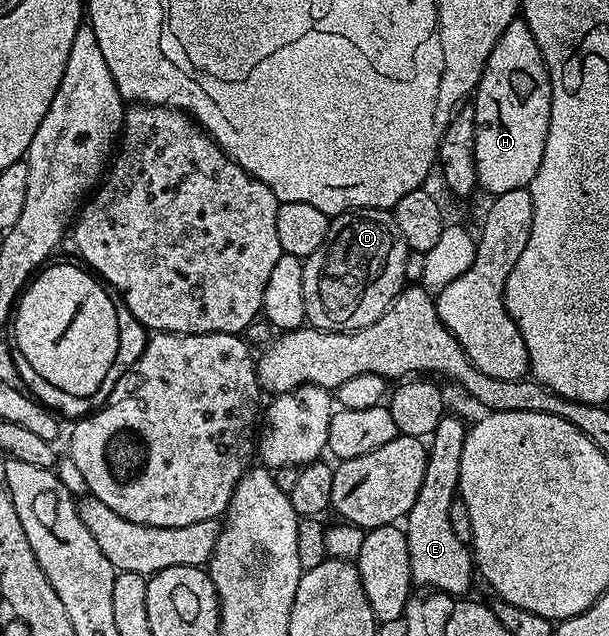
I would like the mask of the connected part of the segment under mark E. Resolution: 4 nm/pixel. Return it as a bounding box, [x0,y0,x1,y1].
[403,414,475,598]

